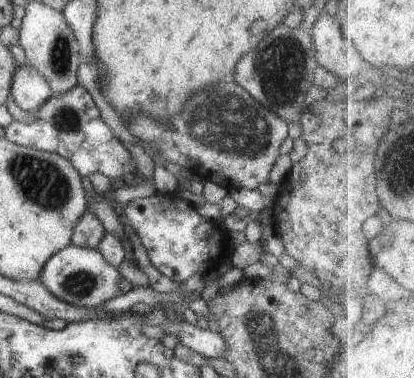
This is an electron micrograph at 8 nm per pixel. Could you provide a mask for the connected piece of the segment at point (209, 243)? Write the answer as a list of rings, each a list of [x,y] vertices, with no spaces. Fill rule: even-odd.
[[[156,192],[130,201],[118,210],[124,218],[124,226],[130,225],[140,237],[152,265],[174,282],[184,283],[194,274],[204,277],[229,258],[233,246],[228,231],[222,230],[220,224],[204,219],[195,206],[182,200],[178,194]]]

